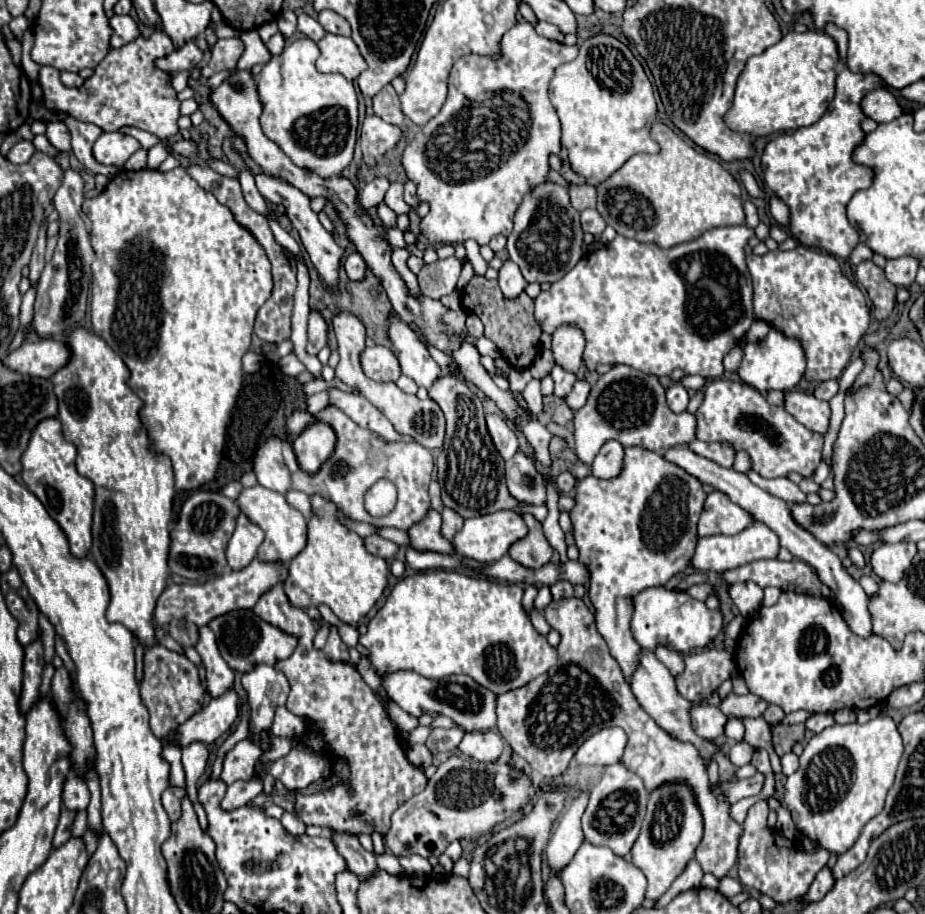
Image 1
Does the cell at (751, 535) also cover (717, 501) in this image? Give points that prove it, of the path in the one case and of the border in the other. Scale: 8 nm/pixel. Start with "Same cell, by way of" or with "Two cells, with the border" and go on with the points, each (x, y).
Two cells, with the border (699, 537), (715, 536), (716, 534), (738, 534), (738, 532), (741, 532), (746, 526), (749, 526), (749, 523), (752, 523), (753, 517)

